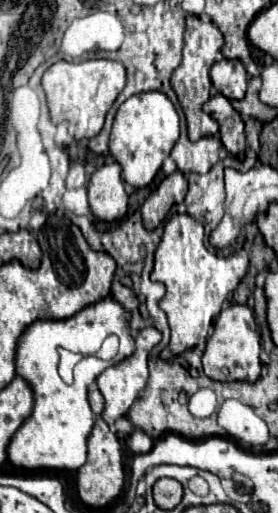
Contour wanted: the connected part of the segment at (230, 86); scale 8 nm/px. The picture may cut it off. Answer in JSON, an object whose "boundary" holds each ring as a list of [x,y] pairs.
{"boundary":[[[238,59],[216,61],[210,69],[210,79],[212,79],[212,85],[216,87],[216,91],[226,95],[228,99],[242,99],[246,93],[248,73],[246,73],[242,61],[238,61]]]}

